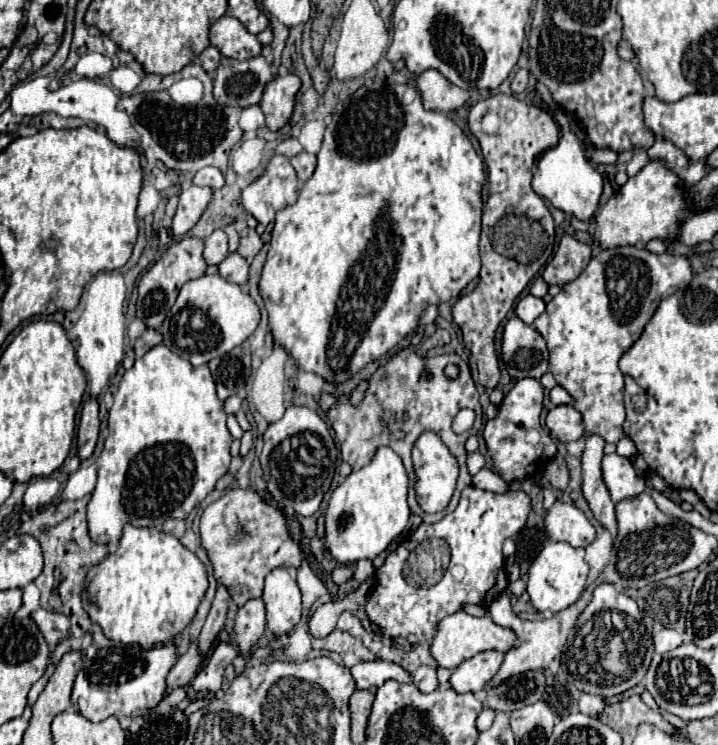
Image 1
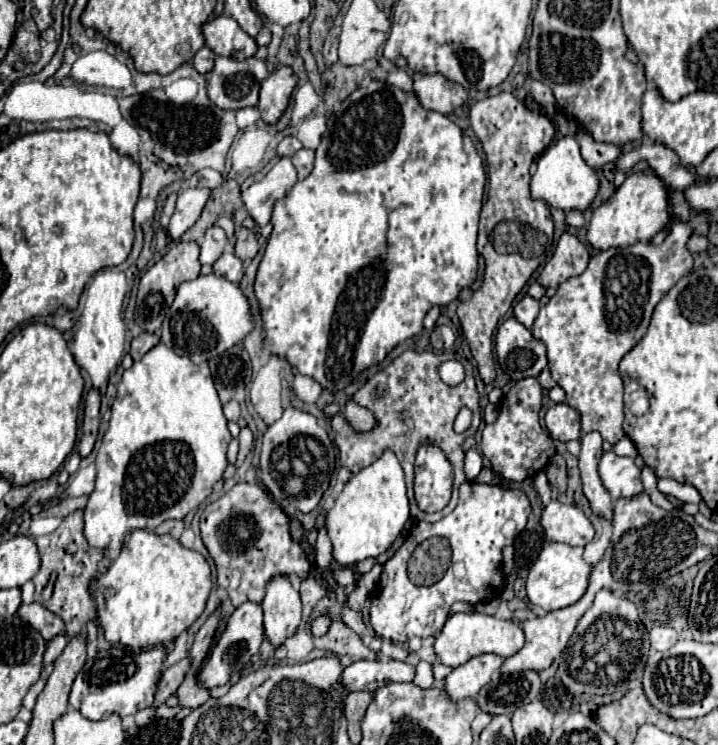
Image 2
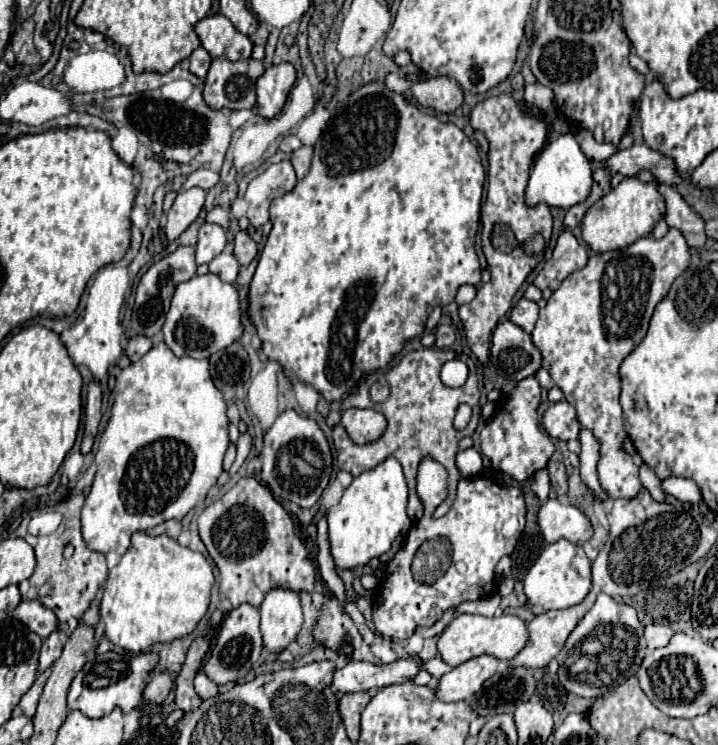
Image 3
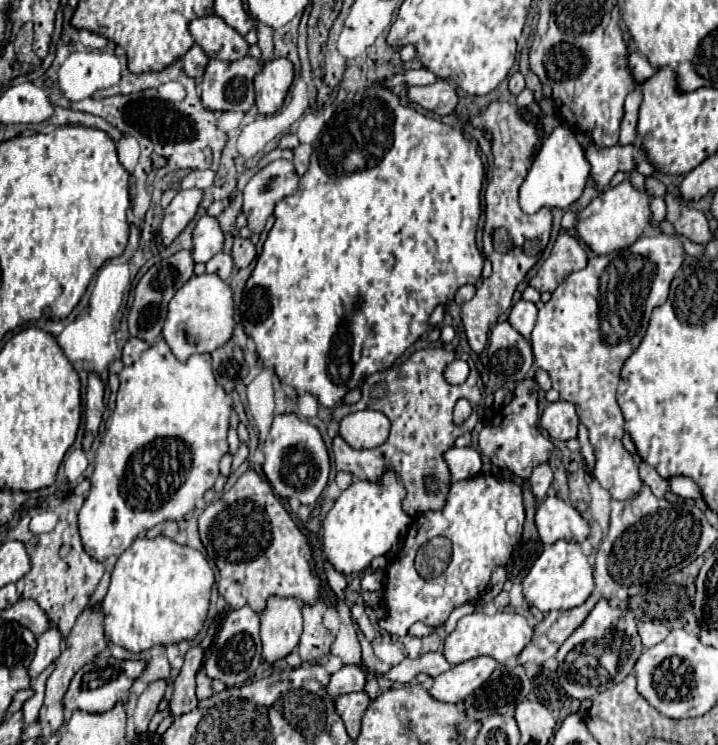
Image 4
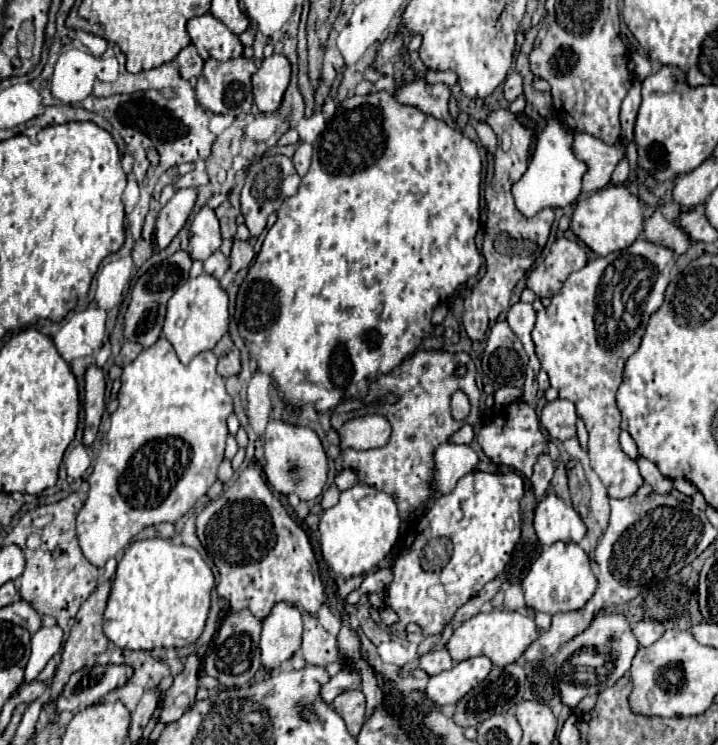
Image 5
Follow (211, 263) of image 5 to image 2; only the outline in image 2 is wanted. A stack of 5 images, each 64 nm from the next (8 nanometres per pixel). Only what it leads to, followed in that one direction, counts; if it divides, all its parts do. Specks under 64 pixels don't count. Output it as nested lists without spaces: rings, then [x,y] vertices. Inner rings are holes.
[[[224,252],[212,264],[212,268],[214,268],[216,276],[222,276],[222,278],[226,278],[230,282],[240,282],[240,278],[244,276],[244,264],[242,264],[242,260],[238,256],[234,256],[232,252]]]

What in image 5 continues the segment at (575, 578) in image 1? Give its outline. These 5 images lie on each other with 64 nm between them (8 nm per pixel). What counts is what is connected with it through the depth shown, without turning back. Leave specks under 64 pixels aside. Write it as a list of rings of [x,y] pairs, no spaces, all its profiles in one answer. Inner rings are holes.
[[[556,542],[548,546],[540,554],[540,558],[532,564],[526,578],[522,580],[522,592],[526,598],[526,606],[536,612],[546,612],[546,614],[582,608],[596,592],[596,586],[598,582],[590,568],[590,558],[574,542]]]

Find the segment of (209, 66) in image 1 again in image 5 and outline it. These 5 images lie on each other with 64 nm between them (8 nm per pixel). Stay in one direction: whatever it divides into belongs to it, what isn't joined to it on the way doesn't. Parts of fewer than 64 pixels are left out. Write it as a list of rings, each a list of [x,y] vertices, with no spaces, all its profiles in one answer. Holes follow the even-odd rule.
[[[192,44],[180,50],[180,54],[176,56],[176,62],[178,62],[180,76],[184,80],[194,80],[196,76],[200,76],[202,68],[204,68],[204,60],[198,56],[198,52],[196,52],[196,48],[192,48]]]

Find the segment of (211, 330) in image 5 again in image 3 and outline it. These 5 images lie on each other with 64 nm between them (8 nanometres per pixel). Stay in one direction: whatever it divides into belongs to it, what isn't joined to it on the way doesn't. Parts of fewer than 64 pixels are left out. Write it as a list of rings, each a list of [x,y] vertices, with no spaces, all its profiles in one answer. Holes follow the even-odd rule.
[[[212,274],[194,276],[186,280],[174,292],[162,332],[166,346],[178,358],[184,354],[192,358],[210,358],[214,352],[230,346],[242,336],[240,302],[236,288]]]

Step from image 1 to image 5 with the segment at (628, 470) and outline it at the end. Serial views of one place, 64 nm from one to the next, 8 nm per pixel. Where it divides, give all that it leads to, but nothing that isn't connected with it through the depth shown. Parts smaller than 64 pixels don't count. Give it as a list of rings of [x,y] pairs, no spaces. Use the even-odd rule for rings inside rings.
[[[636,240],[632,246],[620,252],[612,252],[604,258],[588,262],[582,270],[572,272],[562,290],[552,298],[550,306],[538,312],[536,326],[532,330],[532,340],[536,344],[536,356],[540,358],[542,370],[548,372],[550,386],[560,392],[560,398],[572,400],[578,416],[588,428],[588,456],[590,466],[602,480],[610,498],[628,498],[642,486],[642,476],[632,458],[628,458],[618,442],[620,434],[620,412],[616,406],[616,390],[622,382],[624,362],[638,350],[644,336],[648,318],[664,302],[664,290],[670,282],[672,266],[676,266],[676,256],[664,246],[656,246],[644,240]]]

